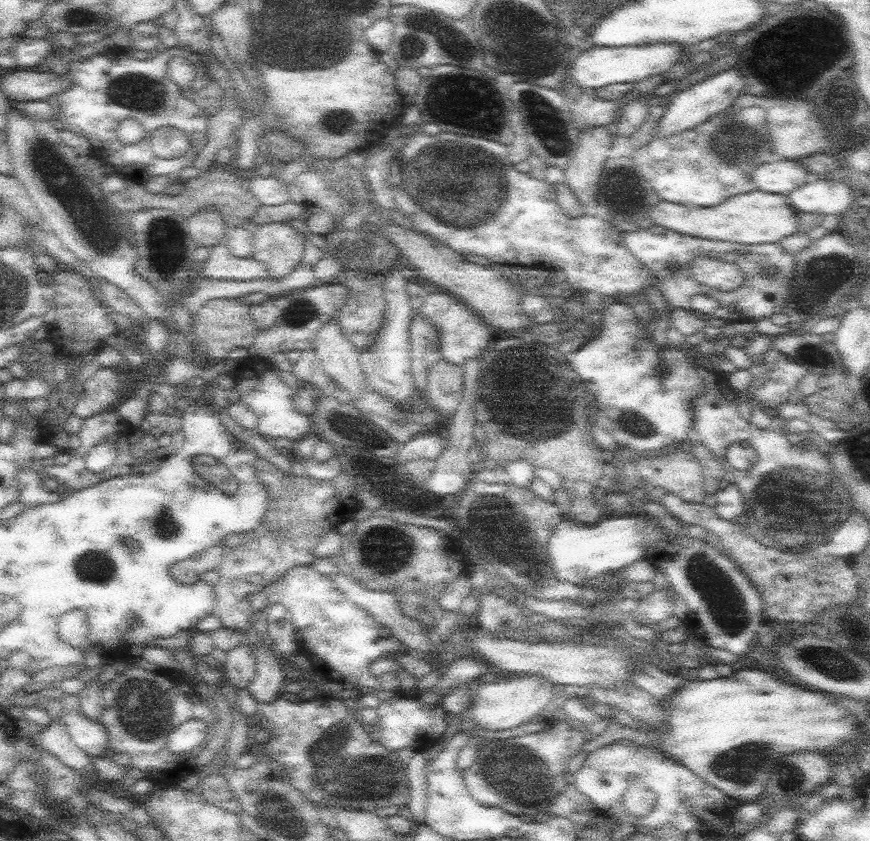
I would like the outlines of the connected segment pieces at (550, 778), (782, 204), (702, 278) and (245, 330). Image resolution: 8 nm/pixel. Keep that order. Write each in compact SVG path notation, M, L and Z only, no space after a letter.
M560 720L531 734L483 742L472 766L464 769L464 782L484 806L520 816L548 813L555 798L571 784L569 762L587 742L582 731Z
M753 190L750 194L738 194L734 198L728 198L726 202L718 206L708 206L708 208L698 208L698 210L688 210L686 206L678 206L678 204L662 200L658 206L650 208L648 220L660 226L666 226L670 230L676 230L680 234L688 234L696 238L726 240L726 242L736 242L740 245L757 245L780 242L799 232L799 216L791 205L788 196Z
M698 257L690 261L690 274L694 280L710 288L730 292L744 284L746 274L734 262L728 262L724 258Z
M240 298L212 299L205 302L198 310L193 330L197 340L205 342L208 346L208 355L205 359L215 365L221 363L231 350L252 346L257 335L252 322L251 306Z

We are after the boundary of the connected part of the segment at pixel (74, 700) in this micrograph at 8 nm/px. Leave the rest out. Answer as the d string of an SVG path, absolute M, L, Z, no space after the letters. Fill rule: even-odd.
M76 694L63 695L58 701L61 706L60 720L66 725L68 734L76 746L90 756L102 756L109 753L110 735L101 720L94 722L80 712L80 700Z

